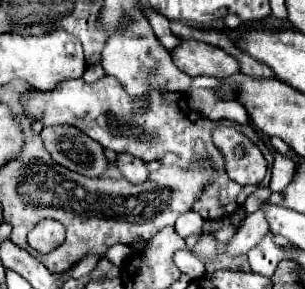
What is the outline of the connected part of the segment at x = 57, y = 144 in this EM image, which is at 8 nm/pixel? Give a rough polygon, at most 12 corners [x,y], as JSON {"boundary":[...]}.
{"boundary":[[70,125],[44,127],[46,151],[86,177],[108,169],[104,147]]}

